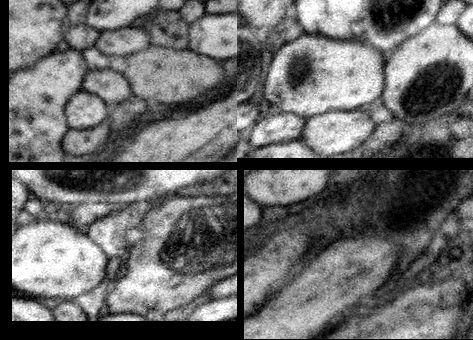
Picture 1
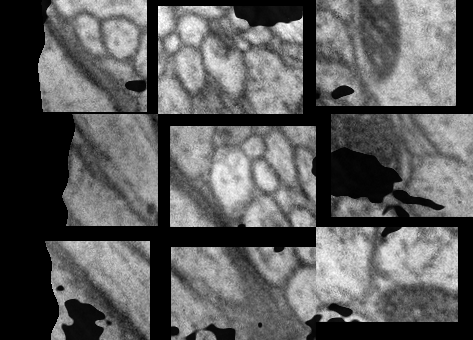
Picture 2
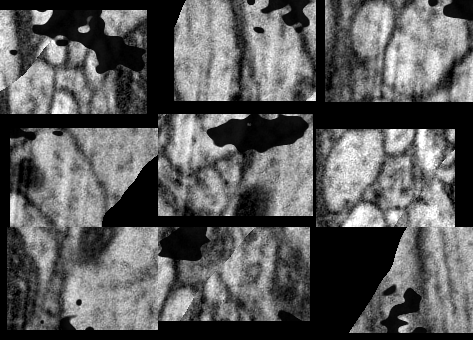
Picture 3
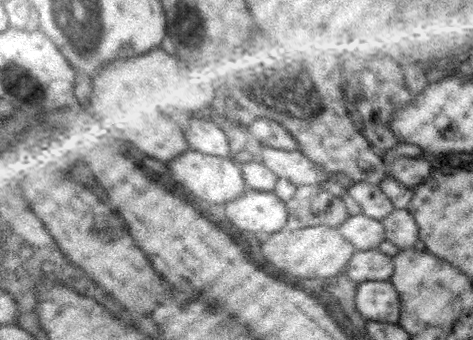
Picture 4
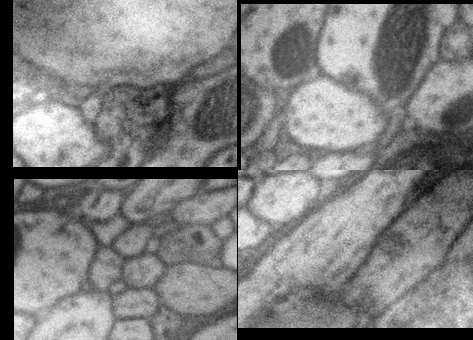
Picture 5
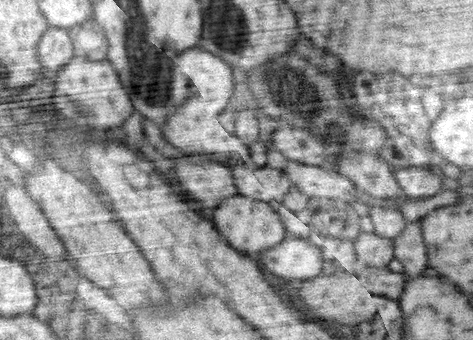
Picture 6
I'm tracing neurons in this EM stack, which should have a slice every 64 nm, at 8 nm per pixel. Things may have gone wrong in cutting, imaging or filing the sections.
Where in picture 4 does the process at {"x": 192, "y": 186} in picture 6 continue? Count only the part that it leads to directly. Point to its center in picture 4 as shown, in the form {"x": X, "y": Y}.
{"x": 160, "y": 137}

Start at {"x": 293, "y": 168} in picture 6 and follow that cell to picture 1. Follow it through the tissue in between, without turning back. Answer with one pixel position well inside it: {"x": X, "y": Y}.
{"x": 208, "y": 316}

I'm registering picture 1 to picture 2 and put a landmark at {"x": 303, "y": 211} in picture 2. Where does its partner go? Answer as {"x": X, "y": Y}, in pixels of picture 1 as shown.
{"x": 249, "y": 133}

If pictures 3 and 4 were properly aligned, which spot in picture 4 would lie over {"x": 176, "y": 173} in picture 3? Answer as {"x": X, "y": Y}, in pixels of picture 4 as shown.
{"x": 382, "y": 122}

